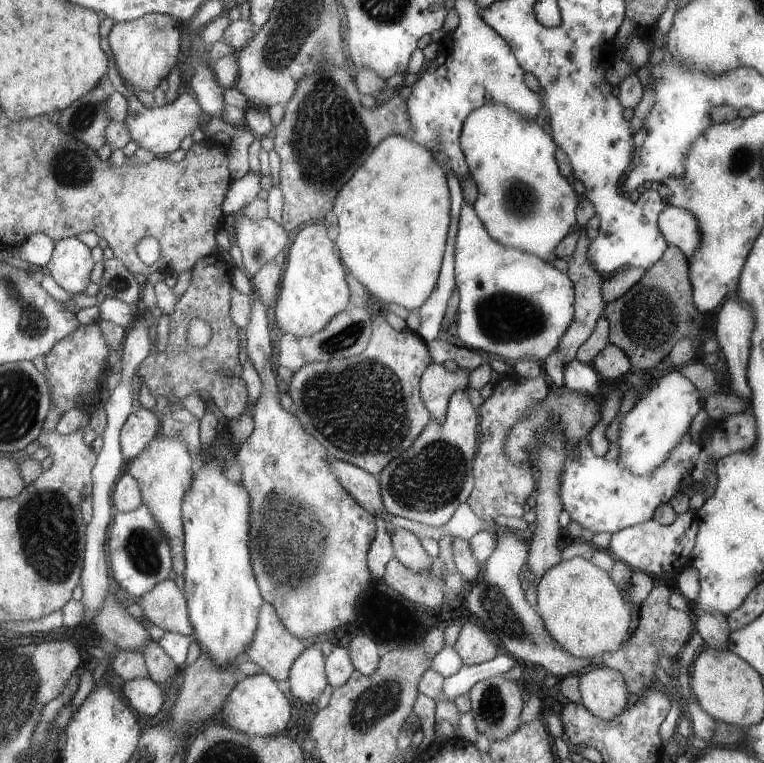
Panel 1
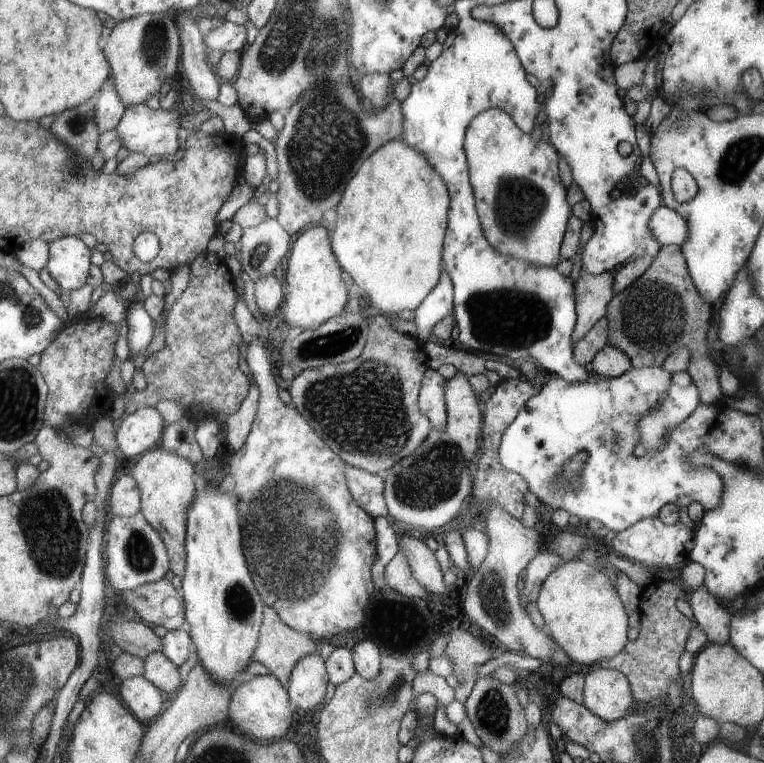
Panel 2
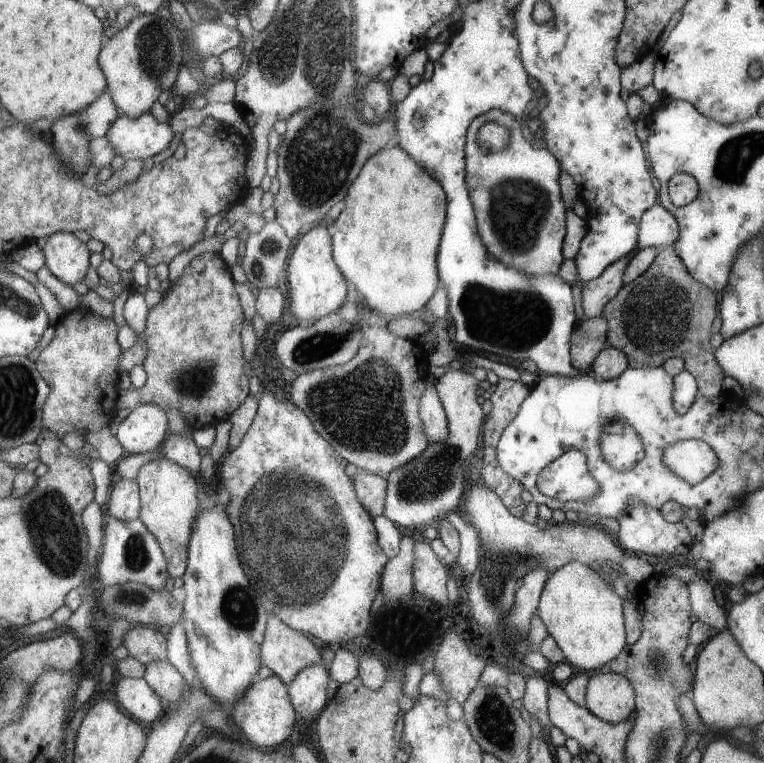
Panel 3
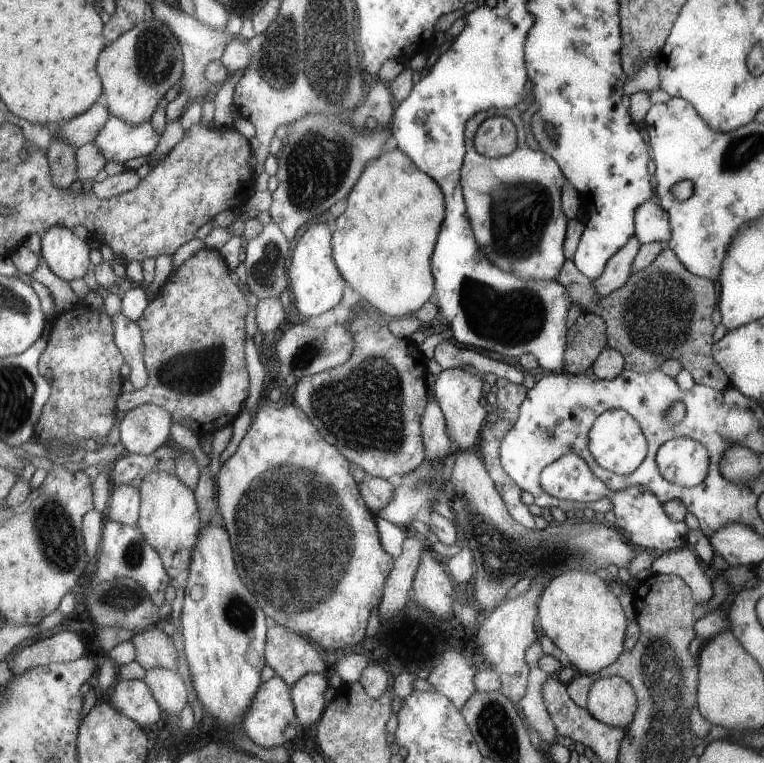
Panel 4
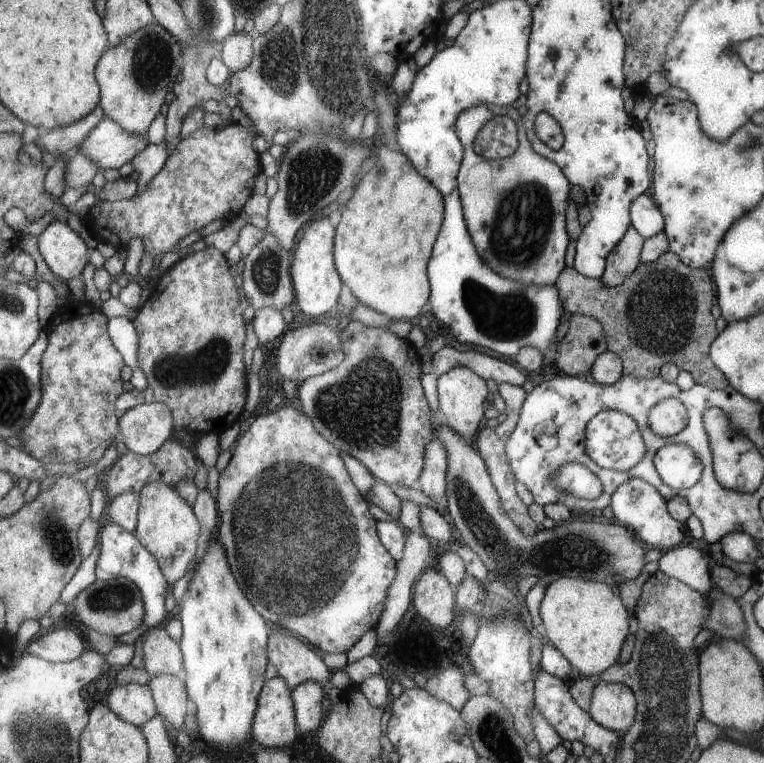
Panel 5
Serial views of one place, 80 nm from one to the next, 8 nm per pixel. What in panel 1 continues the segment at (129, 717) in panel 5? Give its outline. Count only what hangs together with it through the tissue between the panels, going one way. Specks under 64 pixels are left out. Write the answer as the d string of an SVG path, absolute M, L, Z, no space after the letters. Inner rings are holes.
M135 678L131 682L126 682L124 695L133 710L145 716L157 716L165 704L161 686L151 678Z

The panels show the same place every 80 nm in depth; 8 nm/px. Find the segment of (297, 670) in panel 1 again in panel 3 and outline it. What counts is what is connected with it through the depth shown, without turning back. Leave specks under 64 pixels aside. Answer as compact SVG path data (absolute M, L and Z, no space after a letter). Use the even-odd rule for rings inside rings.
M307 664L295 676L295 681L290 685L291 700L299 715L309 720L318 716L325 706L325 686L327 674L321 664Z

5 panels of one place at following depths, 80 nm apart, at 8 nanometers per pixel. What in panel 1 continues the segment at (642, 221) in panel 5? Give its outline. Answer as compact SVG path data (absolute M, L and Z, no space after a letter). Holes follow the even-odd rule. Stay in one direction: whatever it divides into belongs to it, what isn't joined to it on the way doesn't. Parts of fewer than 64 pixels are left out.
M668 205L658 216L658 226L667 245L678 247L690 261L702 237L695 214Z

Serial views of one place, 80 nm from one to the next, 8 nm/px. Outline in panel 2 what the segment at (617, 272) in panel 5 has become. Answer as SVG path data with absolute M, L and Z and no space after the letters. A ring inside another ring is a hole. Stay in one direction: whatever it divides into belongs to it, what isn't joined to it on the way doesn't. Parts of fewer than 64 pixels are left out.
M581 267L574 285L577 324L571 334L573 344L586 336L598 321L606 315L606 307L614 295L615 269L593 275Z

